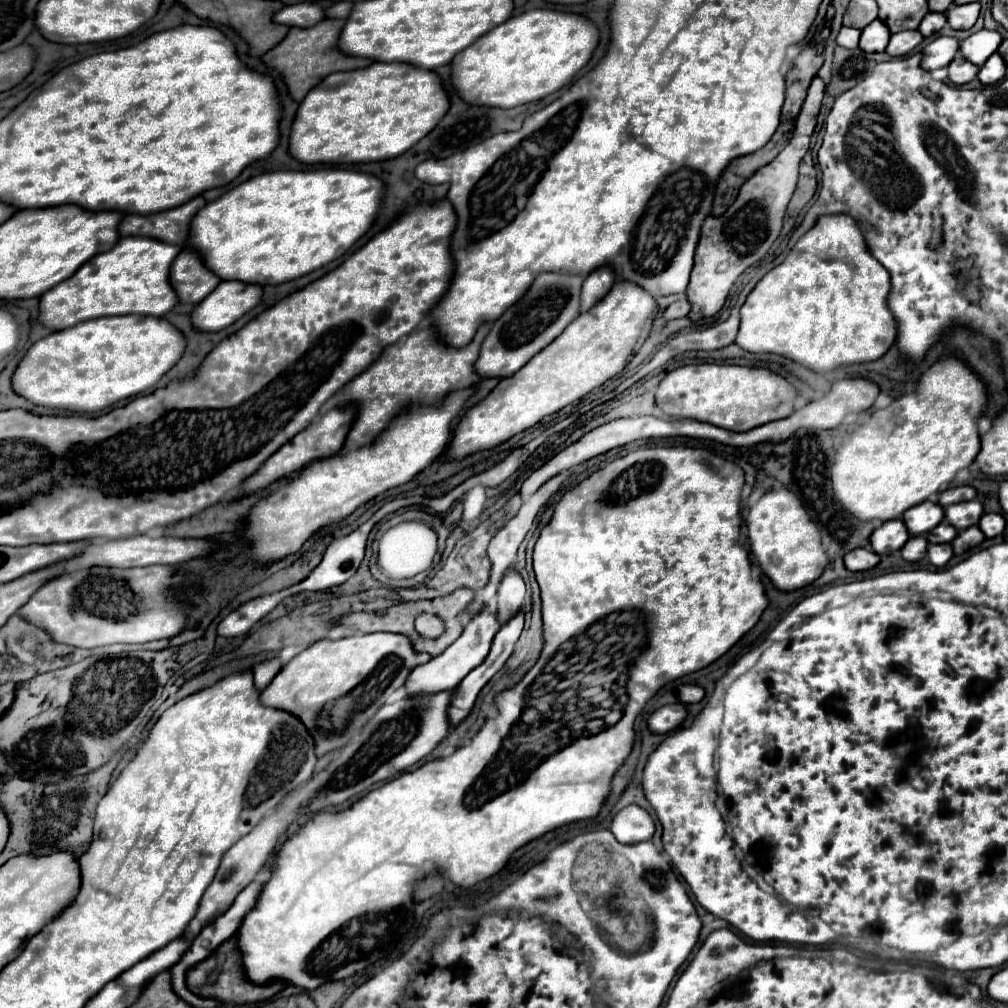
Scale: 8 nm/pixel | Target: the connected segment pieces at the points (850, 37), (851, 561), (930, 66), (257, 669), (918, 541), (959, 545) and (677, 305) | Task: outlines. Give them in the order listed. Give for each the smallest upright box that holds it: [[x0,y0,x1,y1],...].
[[837,27,861,49],[845,549,879,571],[921,37,959,71],[253,657,283,690],[901,535,929,561],[951,527,985,555],[663,299,691,321]]

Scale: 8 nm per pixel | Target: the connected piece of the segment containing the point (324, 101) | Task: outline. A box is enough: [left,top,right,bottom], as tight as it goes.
[289,63,449,163]

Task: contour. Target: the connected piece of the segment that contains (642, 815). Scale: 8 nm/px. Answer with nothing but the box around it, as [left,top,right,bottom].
[611,805,655,845]

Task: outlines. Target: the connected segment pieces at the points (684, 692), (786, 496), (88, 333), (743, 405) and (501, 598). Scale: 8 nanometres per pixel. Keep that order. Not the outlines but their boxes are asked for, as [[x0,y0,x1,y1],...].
[[679,685,705,705],[747,489,827,591],[13,315,185,413],[655,365,795,431],[495,571,525,625]]

